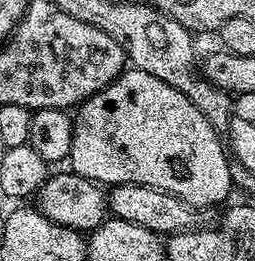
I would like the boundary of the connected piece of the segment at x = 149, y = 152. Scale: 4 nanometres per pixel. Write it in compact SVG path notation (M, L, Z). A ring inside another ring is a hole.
M125 69L108 87L79 104L72 127L74 140L70 155L71 173L81 174L91 182L108 188L122 184L146 184L201 208L216 206L224 201L227 203L228 193L234 190L231 178L233 163L221 135L210 124L210 120L206 120L206 116L202 116L202 112L190 104L185 94L158 80L158 76L150 76L150 72Z

